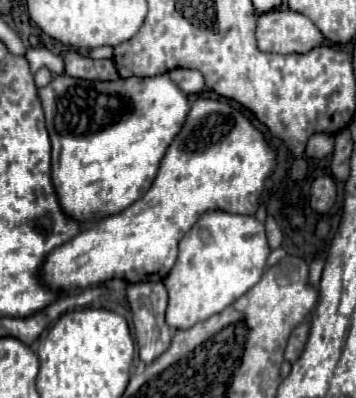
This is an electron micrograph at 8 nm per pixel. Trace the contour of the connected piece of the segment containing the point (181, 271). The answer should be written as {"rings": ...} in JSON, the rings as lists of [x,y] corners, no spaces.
{"rings":[[[226,210],[204,212],[180,240],[178,260],[164,278],[170,296],[166,310],[168,326],[184,330],[228,308],[260,280],[268,254],[266,230],[256,216],[230,214]]]}

